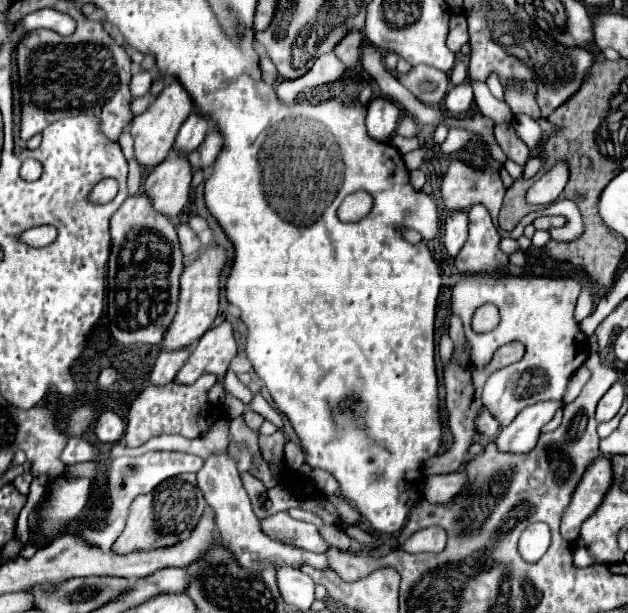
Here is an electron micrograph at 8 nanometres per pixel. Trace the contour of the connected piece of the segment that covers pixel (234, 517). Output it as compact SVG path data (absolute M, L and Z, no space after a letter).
M221 452L221 454L211 454L203 468L197 472L197 484L207 500L207 504L213 508L215 512L215 522L217 522L217 530L221 534L221 542L223 542L223 548L227 548L227 552L231 556L235 556L237 564L245 570L267 570L267 568L283 568L283 566L289 566L289 568L301 568L303 564L309 564L317 570L329 570L329 560L325 554L313 554L313 552L307 552L303 548L295 548L295 546L287 546L287 544L281 544L273 538L269 538L263 530L261 530L261 524L259 524L259 518L255 516L253 508L251 508L251 500L241 484L241 478L239 478L239 470L233 462L233 458L227 454L227 452Z

